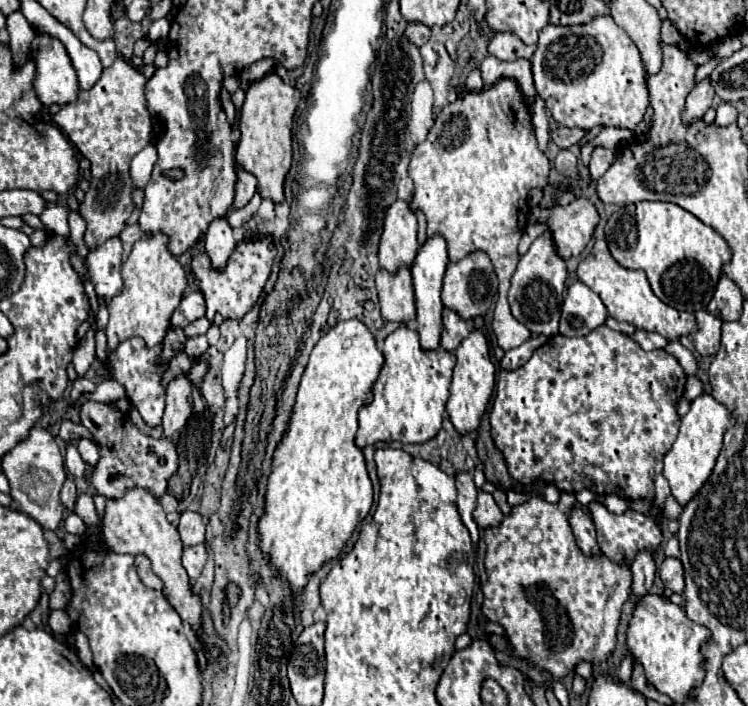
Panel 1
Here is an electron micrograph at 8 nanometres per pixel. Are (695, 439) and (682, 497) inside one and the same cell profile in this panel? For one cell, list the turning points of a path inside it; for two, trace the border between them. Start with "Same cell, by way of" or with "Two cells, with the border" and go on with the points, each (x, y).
Same cell, by way of (695, 453), (683, 475), (685, 490)

